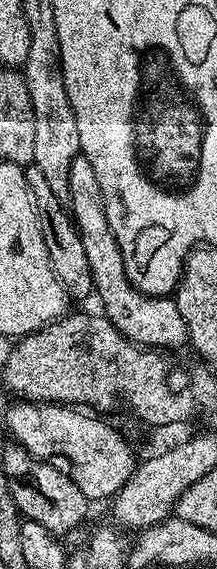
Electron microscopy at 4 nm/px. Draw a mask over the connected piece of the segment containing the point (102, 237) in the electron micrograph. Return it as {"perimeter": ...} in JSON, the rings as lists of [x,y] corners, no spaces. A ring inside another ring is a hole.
{"perimeter":[[[83,156],[76,158],[74,164],[70,164],[70,192],[66,204],[70,209],[72,221],[76,224],[78,236],[82,236],[82,248],[86,251],[86,260],[90,260],[92,289],[95,297],[100,297],[100,302],[104,305],[104,317],[112,321],[114,328],[118,328],[122,336],[140,346],[176,352],[180,345],[185,345],[188,342],[188,329],[186,320],[182,320],[182,312],[178,312],[175,297],[141,294],[140,291],[132,289],[124,271],[118,240],[110,228],[110,220],[106,220],[106,208],[102,200],[102,188],[98,188],[98,176],[94,176],[90,160]]]}

